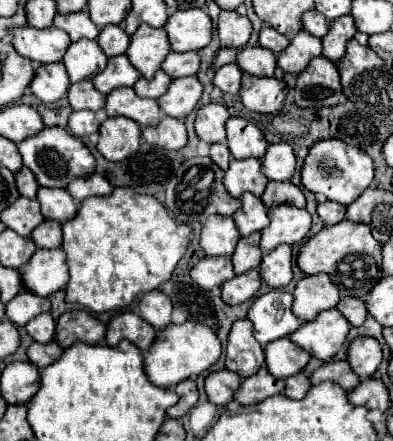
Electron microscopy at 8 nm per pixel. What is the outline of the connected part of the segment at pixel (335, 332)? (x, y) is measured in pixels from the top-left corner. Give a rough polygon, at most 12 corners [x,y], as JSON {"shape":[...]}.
{"shape":[[332,308],[290,340],[328,360],[346,342],[348,320]]}

